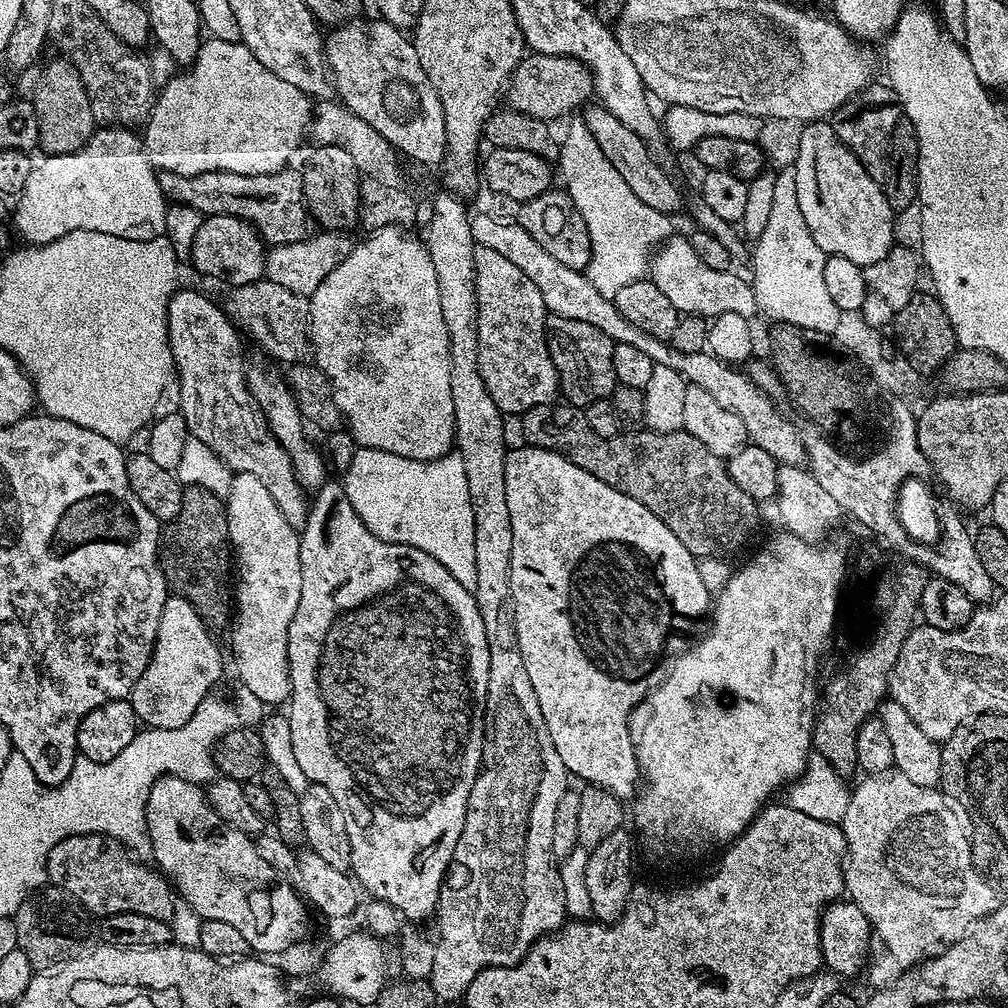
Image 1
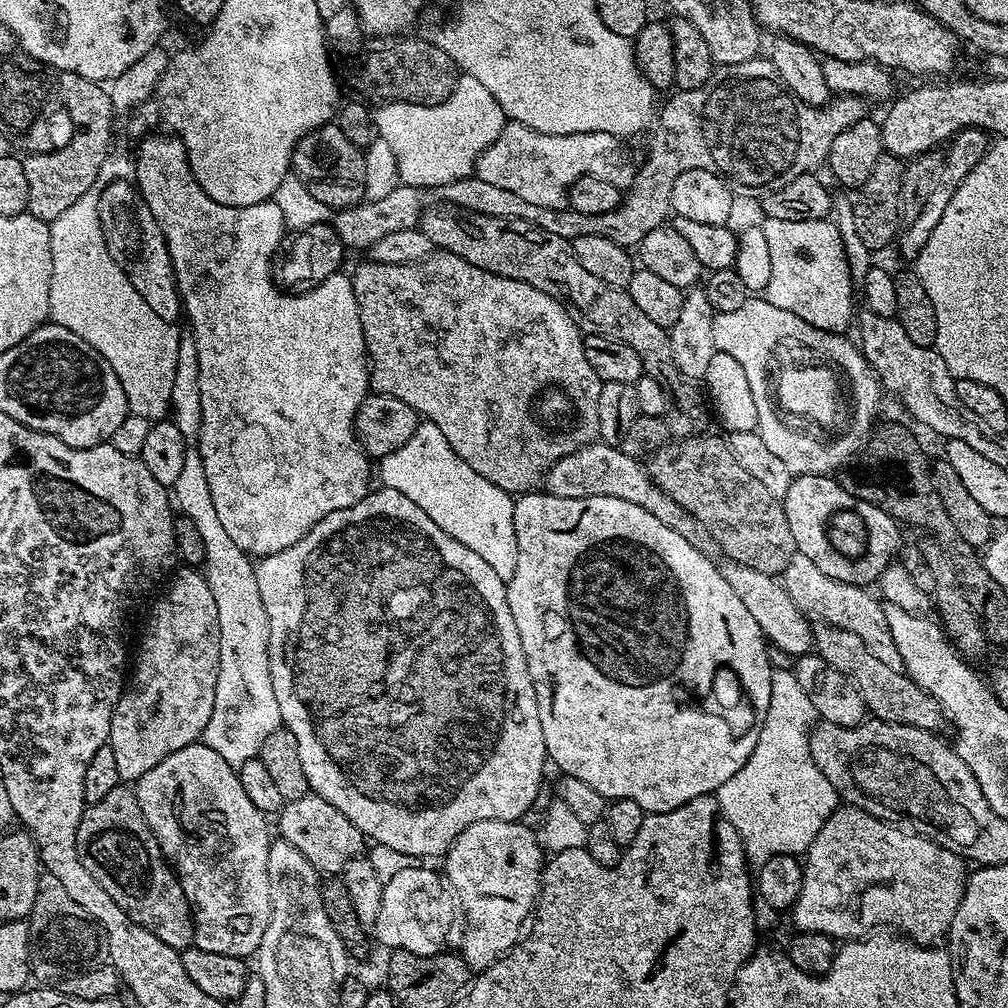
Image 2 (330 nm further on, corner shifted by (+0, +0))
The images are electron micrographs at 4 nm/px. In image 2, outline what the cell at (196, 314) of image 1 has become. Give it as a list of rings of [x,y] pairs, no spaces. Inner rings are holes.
[[[116,178],[98,196],[98,223],[102,226],[104,241],[112,261],[126,274],[126,278],[140,291],[146,306],[169,322],[179,321],[182,316],[182,297],[176,288],[176,275],[168,253],[168,243],[154,218],[150,206],[135,185],[127,179]]]

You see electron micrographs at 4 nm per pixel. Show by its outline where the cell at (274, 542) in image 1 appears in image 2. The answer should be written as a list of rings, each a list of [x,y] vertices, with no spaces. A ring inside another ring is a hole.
[[[167,135],[143,137],[145,140],[141,142],[140,149],[135,149],[134,152],[134,183],[146,206],[150,206],[150,214],[154,214],[168,243],[168,253],[176,275],[176,288],[182,297],[186,320],[188,316],[187,327],[194,334],[194,346],[198,346],[198,394],[202,402],[198,447],[202,458],[202,470],[206,472],[206,483],[210,486],[210,499],[214,502],[214,510],[218,513],[218,519],[226,529],[226,534],[230,534],[234,546],[238,546],[252,558],[278,554],[278,550],[286,550],[286,546],[294,546],[294,542],[301,540],[314,525],[322,522],[322,518],[334,514],[334,510],[346,510],[354,506],[370,491],[368,485],[370,457],[361,450],[360,444],[356,441],[354,427],[356,411],[361,399],[370,392],[370,361],[368,347],[362,334],[358,302],[354,298],[352,277],[348,274],[331,276],[311,288],[309,292],[285,294],[281,291],[274,283],[272,255],[278,250],[281,240],[286,235],[282,210],[273,202],[241,208],[214,202],[214,198],[210,198],[210,194],[206,194],[206,190],[198,186],[192,167],[188,165],[188,151],[184,149],[184,143],[175,135]]]

